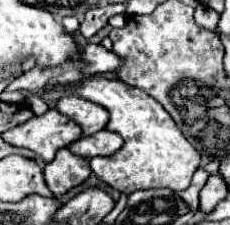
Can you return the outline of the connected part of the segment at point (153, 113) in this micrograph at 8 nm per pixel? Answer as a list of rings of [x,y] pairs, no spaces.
[[[100,74],[84,76],[82,80],[64,86],[44,88],[44,92],[54,92],[54,90],[72,90],[76,96],[82,96],[94,104],[104,106],[110,116],[106,128],[124,138],[124,146],[116,154],[90,160],[90,168],[100,180],[128,194],[144,188],[184,190],[190,186],[192,174],[200,164],[200,154],[182,136],[172,116],[146,92],[142,92],[140,88],[130,88],[126,82],[104,78]]]

